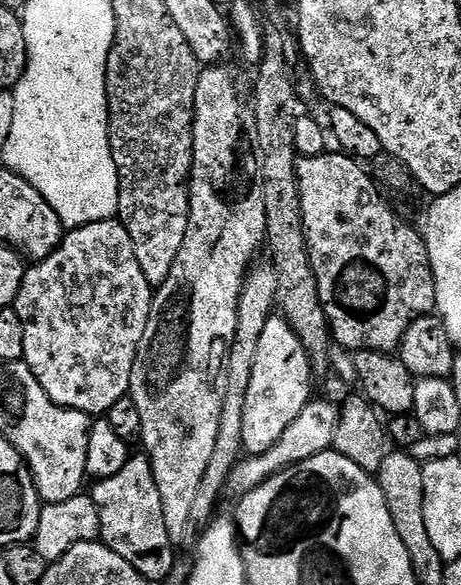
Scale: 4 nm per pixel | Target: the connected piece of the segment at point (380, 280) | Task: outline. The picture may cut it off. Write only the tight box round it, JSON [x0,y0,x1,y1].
[298,153,436,353]

